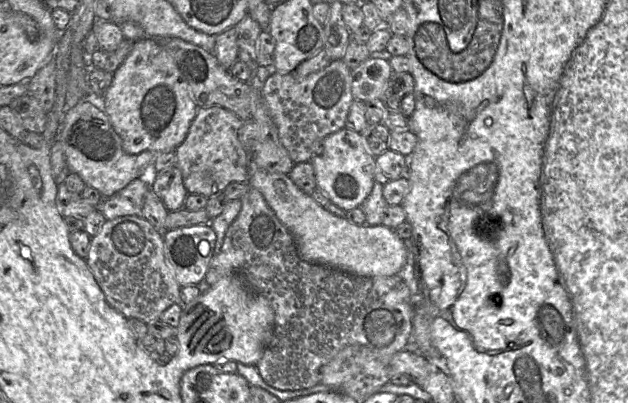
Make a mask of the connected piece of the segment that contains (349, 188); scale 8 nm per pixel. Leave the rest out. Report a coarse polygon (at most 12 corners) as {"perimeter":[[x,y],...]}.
{"perimeter":[[344,127],[310,161],[336,206],[360,207],[373,189],[376,157]]}

